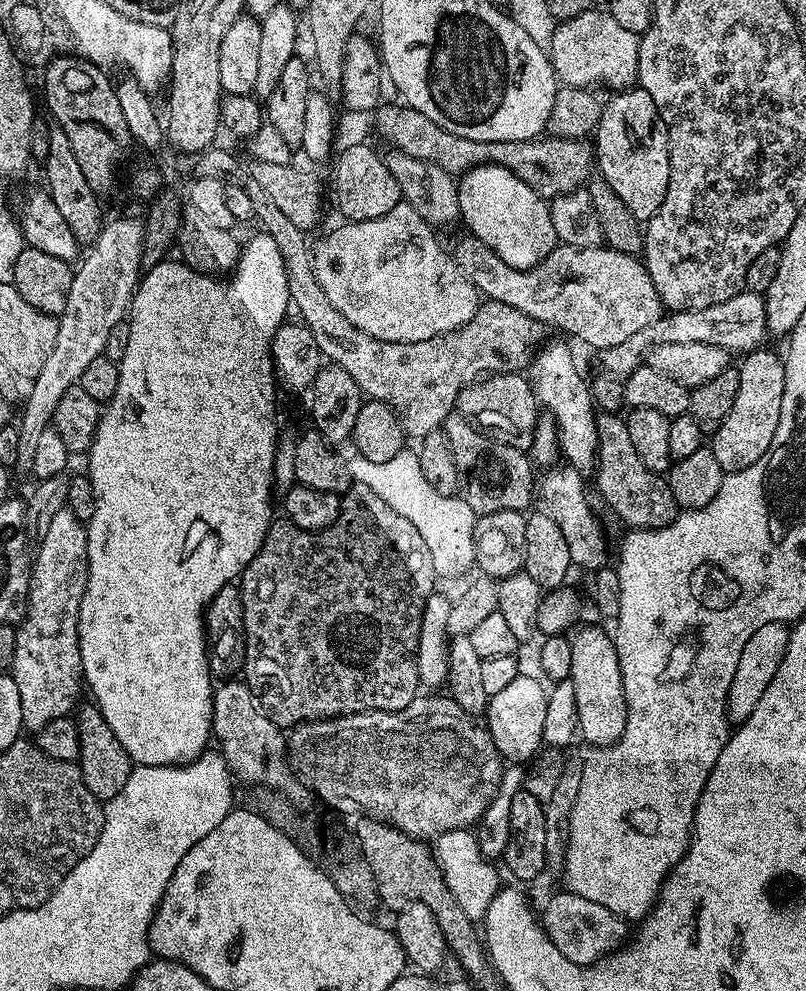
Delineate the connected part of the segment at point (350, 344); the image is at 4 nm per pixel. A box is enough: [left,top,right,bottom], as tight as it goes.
[193,146,542,442]

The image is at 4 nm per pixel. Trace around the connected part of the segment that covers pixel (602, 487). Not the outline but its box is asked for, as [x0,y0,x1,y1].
[594,412,677,528]

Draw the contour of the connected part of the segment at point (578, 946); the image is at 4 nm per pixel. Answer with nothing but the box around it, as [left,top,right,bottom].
[542,890,630,966]

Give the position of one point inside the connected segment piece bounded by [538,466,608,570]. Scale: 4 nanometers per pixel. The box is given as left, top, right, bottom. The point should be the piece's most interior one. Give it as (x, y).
(563, 491)

